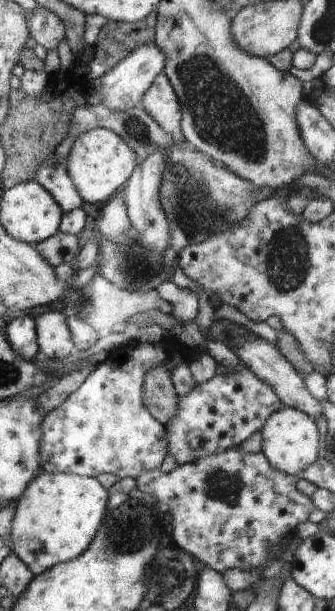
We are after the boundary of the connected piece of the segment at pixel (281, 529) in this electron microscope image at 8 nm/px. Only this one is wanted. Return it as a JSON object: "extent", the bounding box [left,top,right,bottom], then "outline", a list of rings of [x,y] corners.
{"extent":[135,445,316,576],"outline":[[[240,445],[179,465],[169,473],[159,469],[141,471],[135,480],[139,490],[169,504],[175,542],[221,576],[231,569],[251,571],[266,565],[271,546],[291,534],[301,522],[309,520],[309,514],[316,509],[310,497],[295,487],[298,478],[275,470],[262,451],[245,452]]]}

